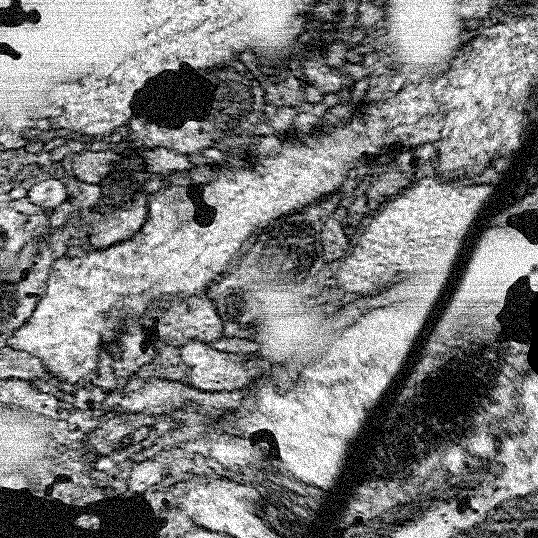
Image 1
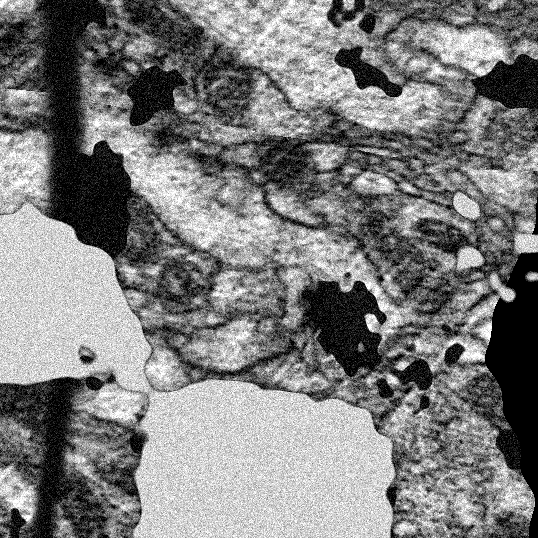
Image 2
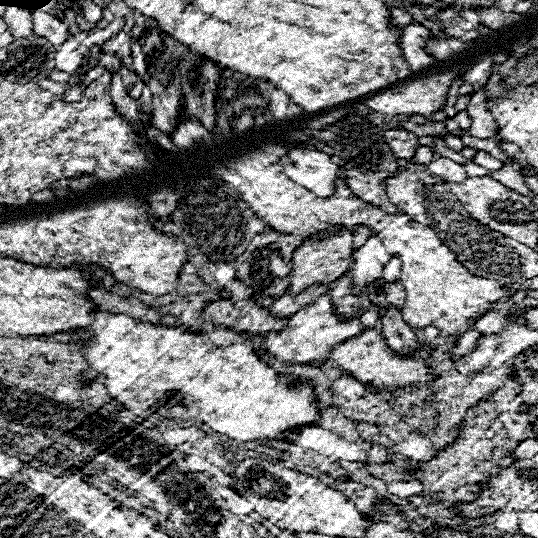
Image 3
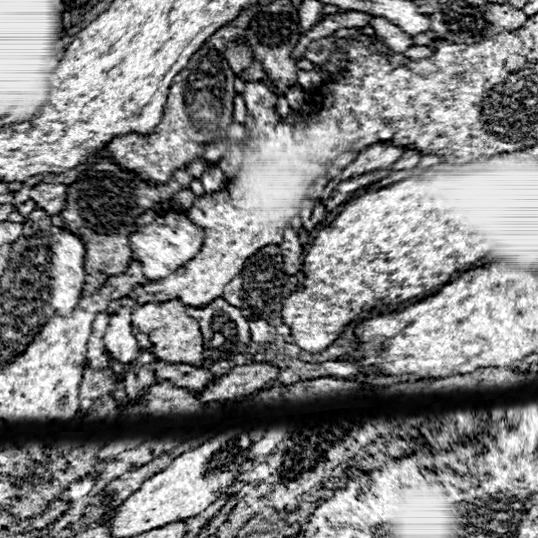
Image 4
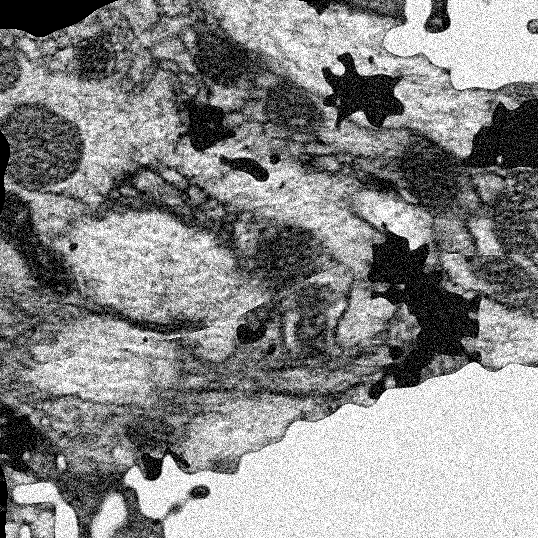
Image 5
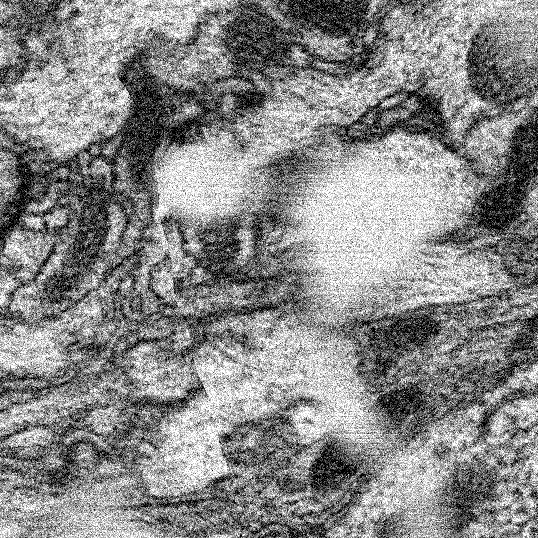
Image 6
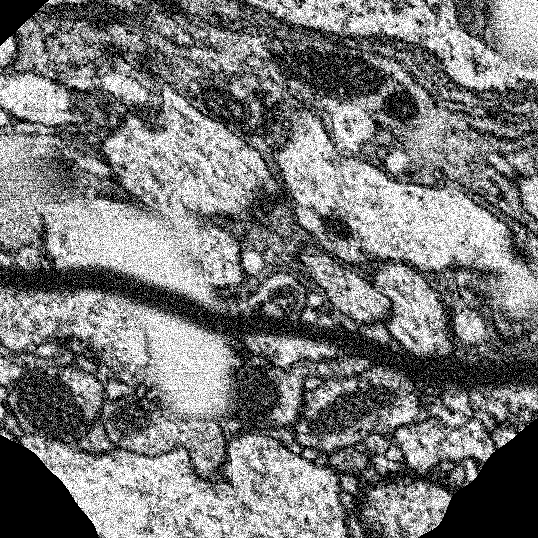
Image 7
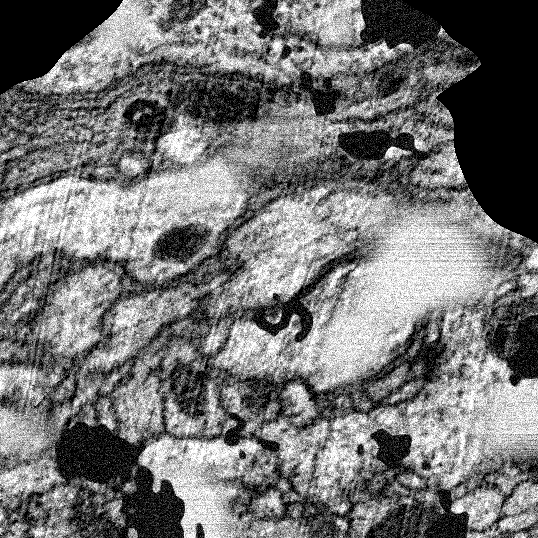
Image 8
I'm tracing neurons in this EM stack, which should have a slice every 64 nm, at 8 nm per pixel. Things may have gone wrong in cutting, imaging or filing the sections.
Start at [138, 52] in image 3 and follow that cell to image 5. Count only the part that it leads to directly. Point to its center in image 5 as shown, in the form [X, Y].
[190, 37]

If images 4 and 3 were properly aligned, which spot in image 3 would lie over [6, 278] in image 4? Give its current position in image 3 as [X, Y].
[462, 206]

